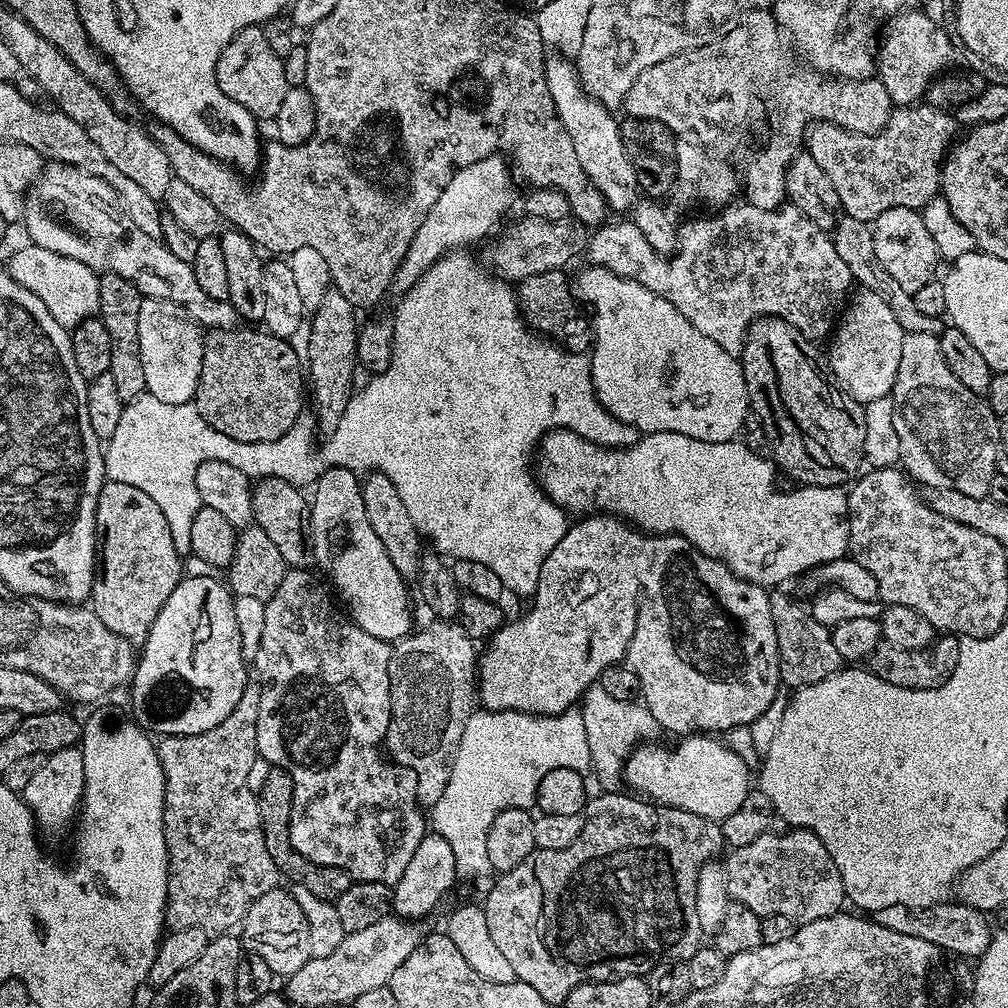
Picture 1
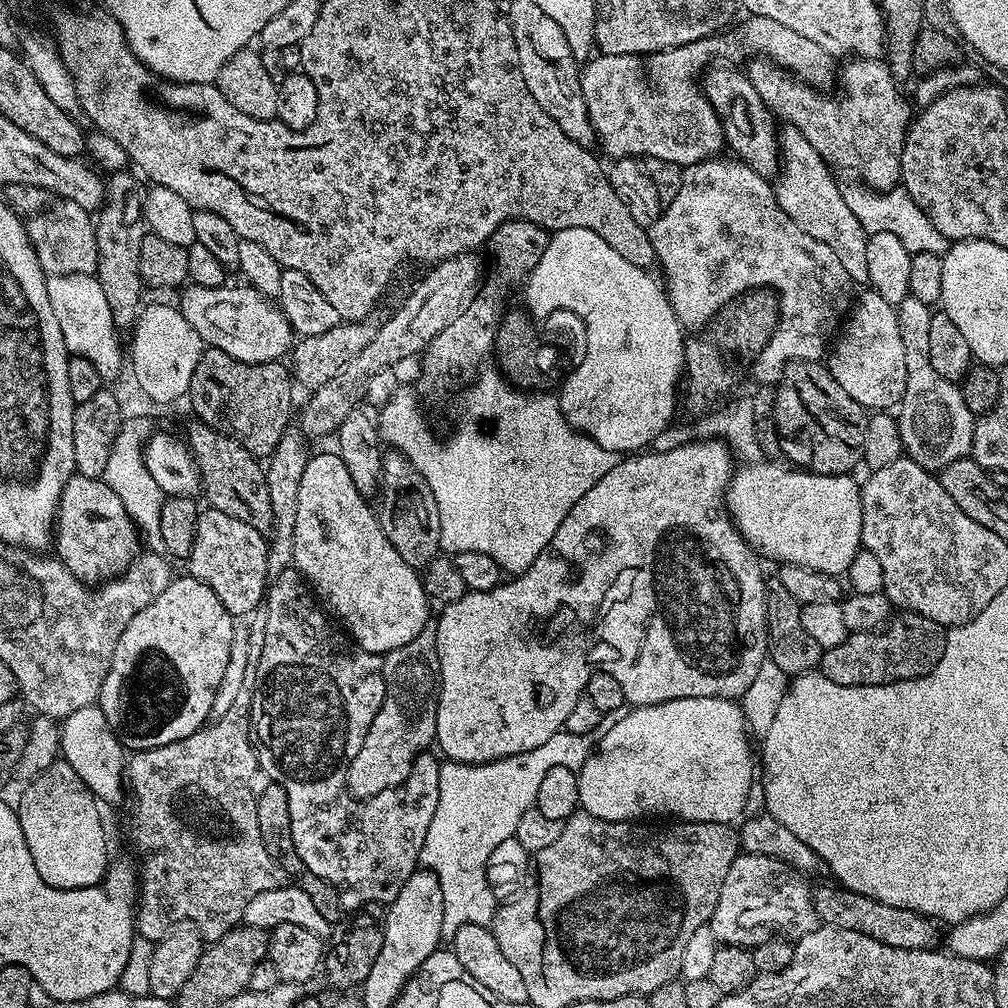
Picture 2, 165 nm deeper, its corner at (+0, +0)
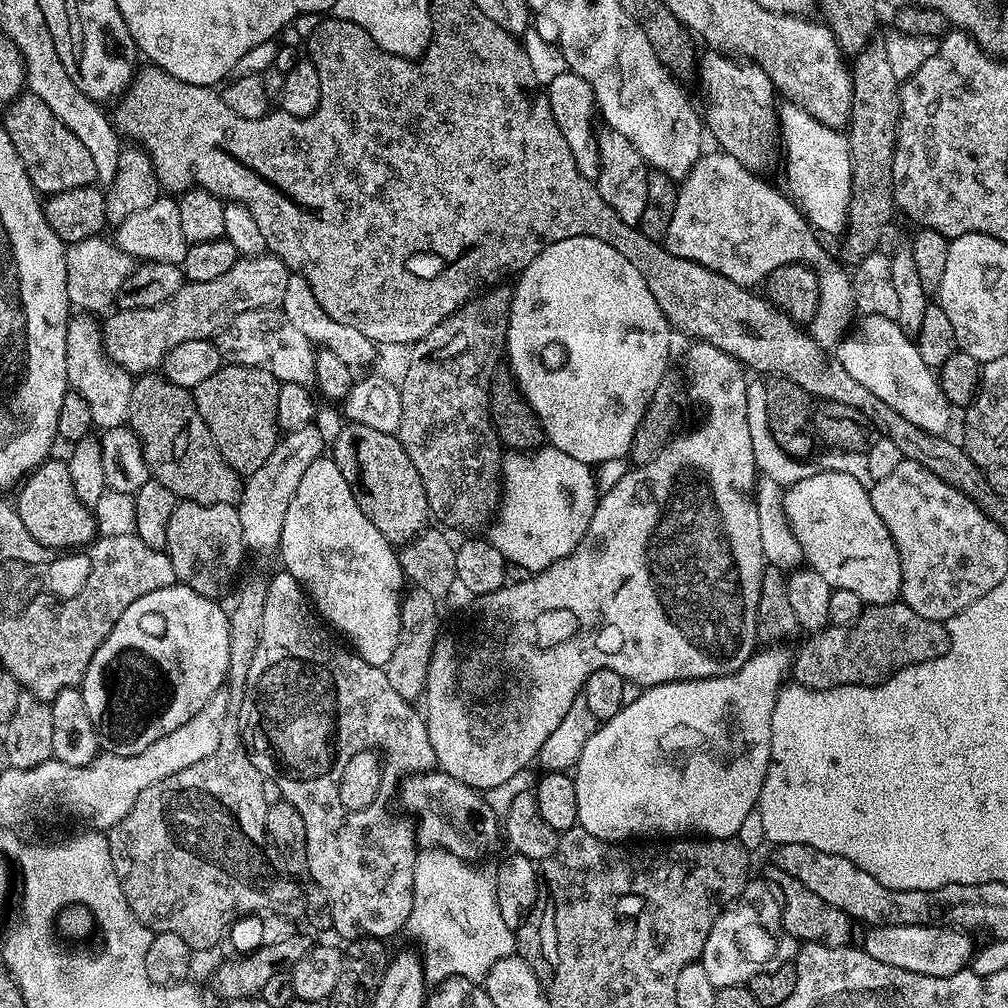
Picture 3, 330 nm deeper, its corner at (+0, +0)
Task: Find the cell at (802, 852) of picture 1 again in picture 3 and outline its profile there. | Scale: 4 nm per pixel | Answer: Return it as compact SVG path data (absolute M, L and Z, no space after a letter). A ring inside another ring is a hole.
M749 883L731 906L725 907L710 926L698 963L706 970L716 988L735 984L747 985L755 976L769 971L781 963L781 933L778 928L778 901L767 883Z

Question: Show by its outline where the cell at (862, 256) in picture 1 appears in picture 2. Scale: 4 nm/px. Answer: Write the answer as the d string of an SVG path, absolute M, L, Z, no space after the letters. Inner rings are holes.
M781 127L778 139L782 171L774 180L776 204L782 206L782 210L786 210L788 217L794 222L798 222L802 226L802 230L806 230L806 234L810 234L810 238L818 238L818 242L826 242L826 246L830 246L830 250L834 250L834 254L838 254L838 262L842 262L842 266L846 266L848 277L857 285L867 285L866 246L868 245L869 233L865 232L862 222L858 222L858 218L850 212L850 206L842 198L841 185L836 184L835 178L832 177L834 175L833 169L824 161L822 154L818 154L818 150L814 150L814 146L810 146L810 142L806 142L806 138L802 138L802 134L797 128Z

